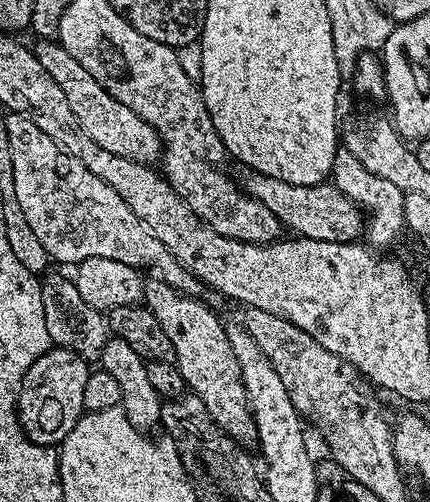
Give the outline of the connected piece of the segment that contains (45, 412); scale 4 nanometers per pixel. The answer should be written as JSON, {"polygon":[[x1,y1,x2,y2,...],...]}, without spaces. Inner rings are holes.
{"polygon":[[54,346,45,350,42,357,35,360,32,368,28,368,24,376,22,387,18,389,18,423,22,425,22,431,26,433,28,440,47,448,54,448,54,445,57,447,64,442,84,413,84,384,88,384,90,371,87,359,64,346]]}

